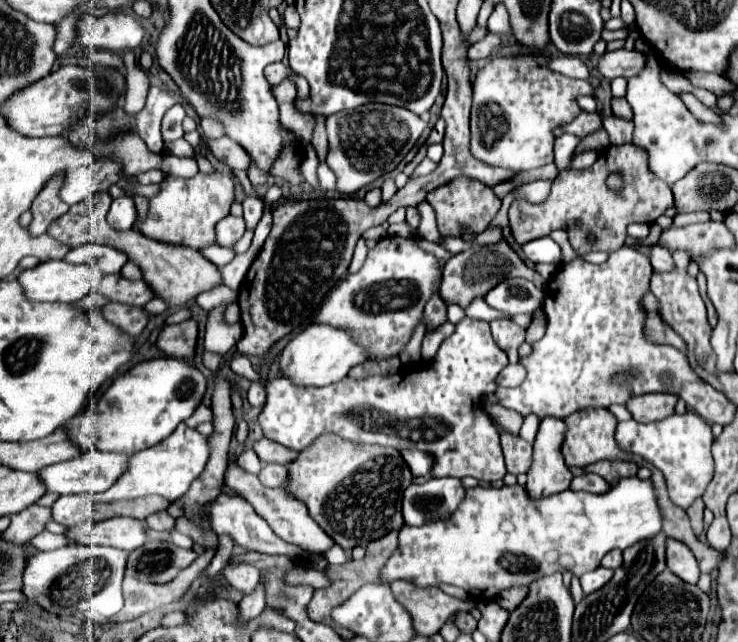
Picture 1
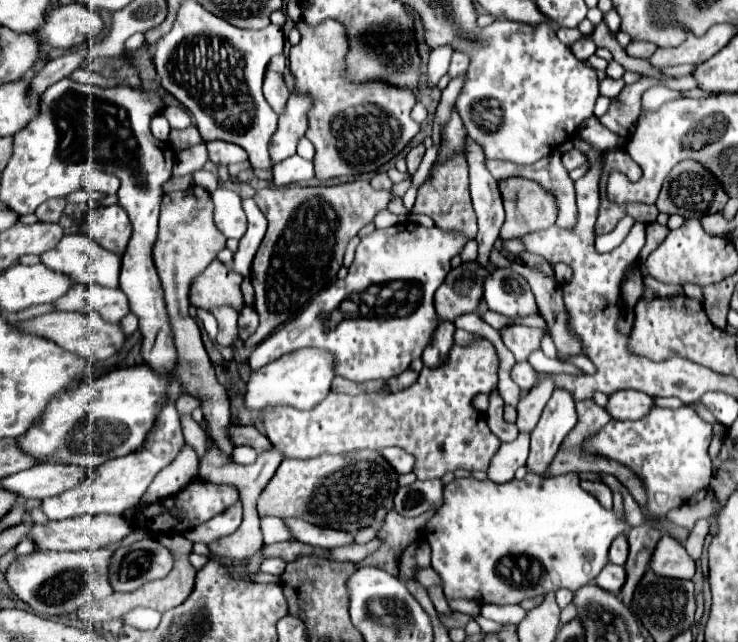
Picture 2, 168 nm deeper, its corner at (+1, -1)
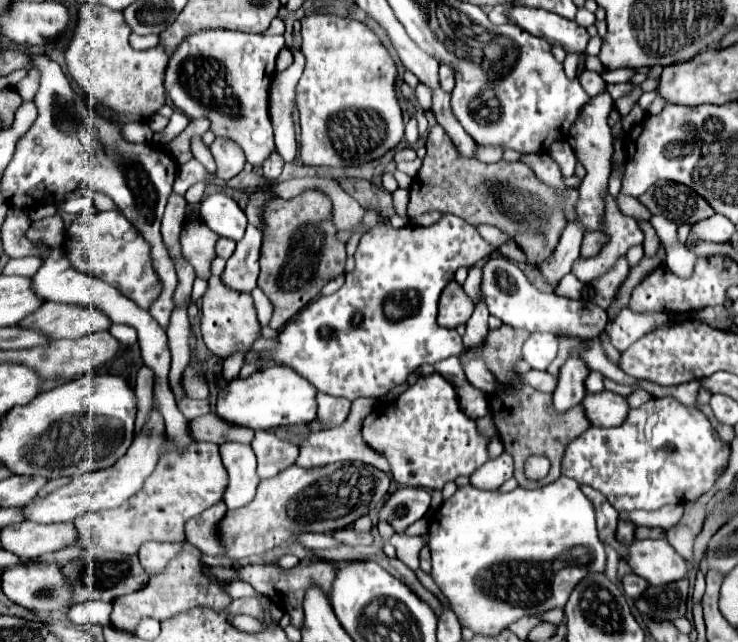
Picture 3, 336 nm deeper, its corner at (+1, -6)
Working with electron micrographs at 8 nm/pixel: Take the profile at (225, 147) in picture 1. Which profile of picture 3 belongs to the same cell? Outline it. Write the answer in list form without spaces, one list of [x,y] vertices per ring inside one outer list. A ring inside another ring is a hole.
[[[215,137],[215,141],[211,143],[211,153],[215,157],[215,163],[217,163],[217,177],[227,181],[231,177],[235,177],[237,173],[243,171],[243,165],[245,165],[245,155],[243,155],[243,149],[231,141],[231,139],[219,139]]]

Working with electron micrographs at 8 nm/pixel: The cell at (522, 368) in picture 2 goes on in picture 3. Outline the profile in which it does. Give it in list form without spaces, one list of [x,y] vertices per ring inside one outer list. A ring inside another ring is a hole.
[[[529,371],[529,373],[523,373],[521,381],[527,383],[527,385],[533,385],[535,389],[545,391],[545,393],[553,393],[555,387],[557,387],[557,377],[551,375],[549,371]]]

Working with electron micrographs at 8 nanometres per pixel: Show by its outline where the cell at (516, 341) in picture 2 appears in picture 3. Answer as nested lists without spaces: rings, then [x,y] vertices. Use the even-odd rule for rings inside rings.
[[[531,333],[523,345],[523,359],[539,371],[545,371],[555,359],[559,349],[559,337],[555,333]]]

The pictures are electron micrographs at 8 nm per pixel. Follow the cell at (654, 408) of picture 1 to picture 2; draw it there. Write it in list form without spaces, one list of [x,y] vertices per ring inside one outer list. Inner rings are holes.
[[[621,390],[609,396],[607,412],[615,420],[639,420],[655,406],[653,398],[637,390]]]

